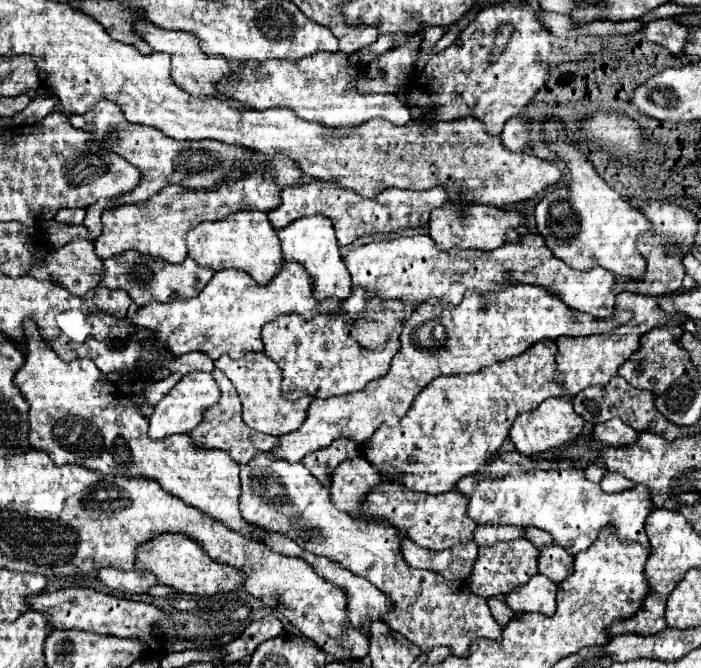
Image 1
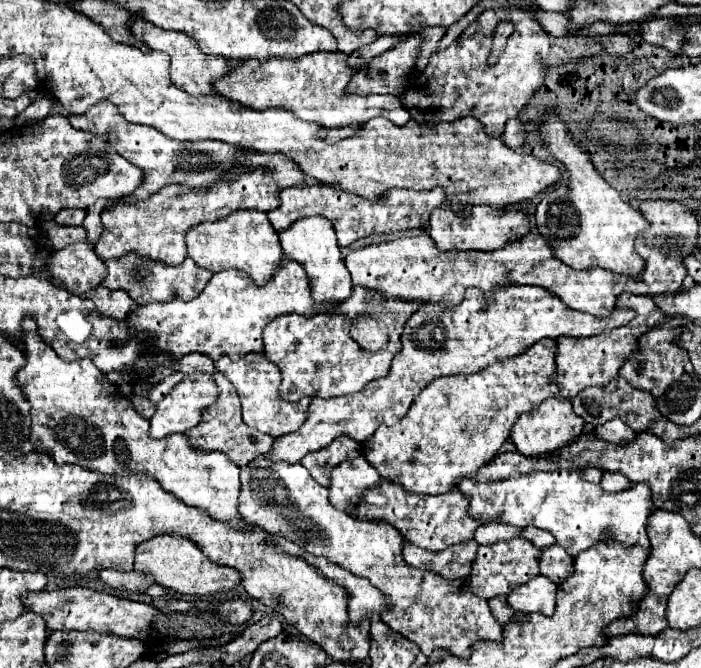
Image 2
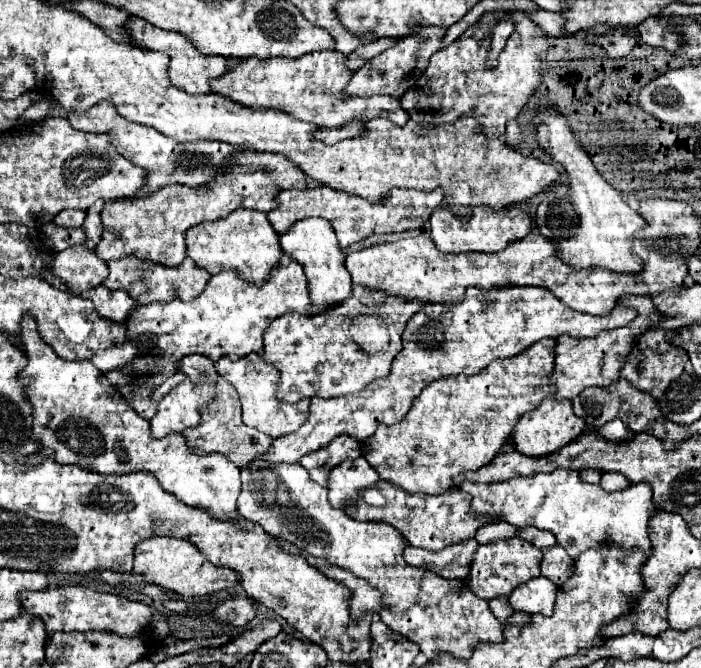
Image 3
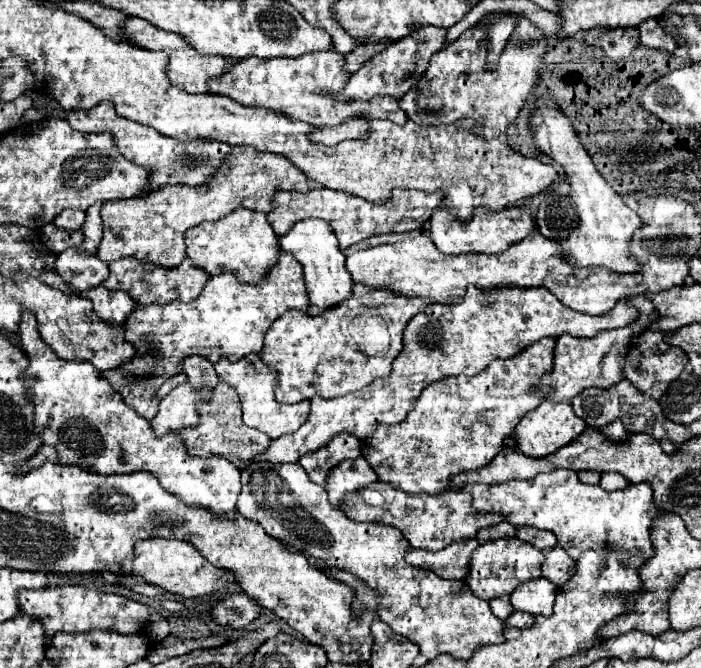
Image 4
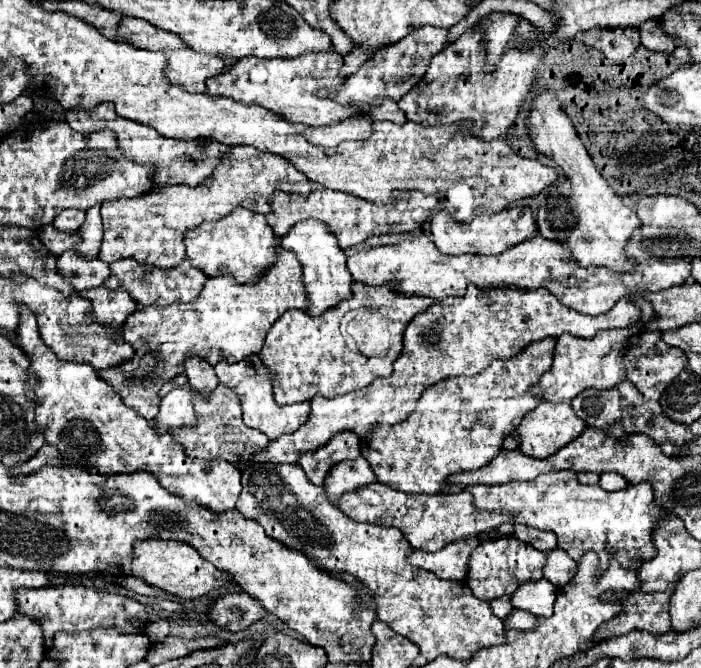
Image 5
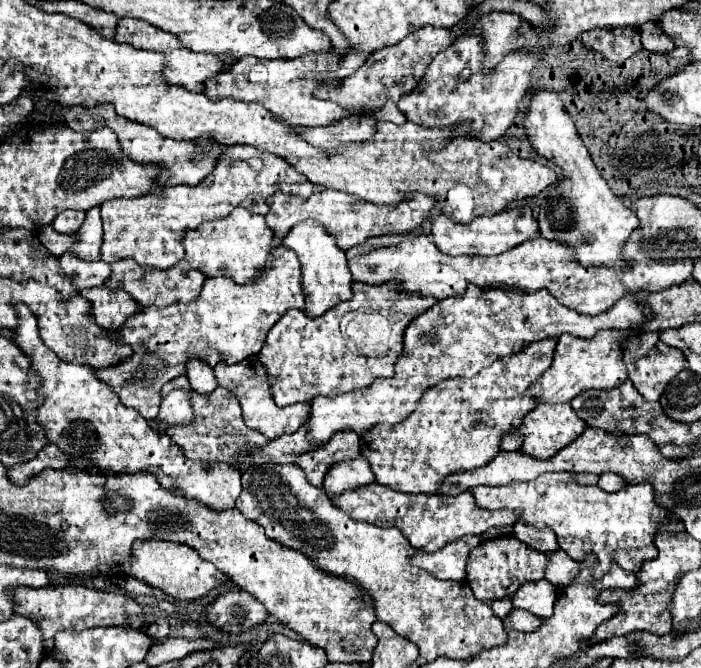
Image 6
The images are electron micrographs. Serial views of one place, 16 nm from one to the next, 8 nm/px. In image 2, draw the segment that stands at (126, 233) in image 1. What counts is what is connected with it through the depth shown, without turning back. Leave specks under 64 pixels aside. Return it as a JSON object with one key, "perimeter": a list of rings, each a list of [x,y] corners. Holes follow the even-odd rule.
{"perimeter":[[[246,150],[238,158],[238,166],[234,166],[232,174],[222,176],[208,188],[196,190],[188,186],[166,186],[146,200],[110,204],[102,212],[104,232],[94,250],[102,260],[136,252],[138,256],[160,260],[164,264],[180,264],[186,258],[184,236],[192,226],[198,226],[204,220],[222,220],[238,208],[270,212],[276,208],[278,192],[304,185],[304,173],[283,154],[270,155]]]}

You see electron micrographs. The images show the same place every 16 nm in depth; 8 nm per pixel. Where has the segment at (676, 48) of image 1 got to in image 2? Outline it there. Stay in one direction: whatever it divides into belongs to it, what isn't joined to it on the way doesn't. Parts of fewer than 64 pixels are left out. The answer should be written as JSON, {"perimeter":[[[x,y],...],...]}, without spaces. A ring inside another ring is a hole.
{"perimeter":[[[650,18],[640,24],[642,40],[652,46],[662,46],[676,54],[684,44],[684,30],[672,24],[670,18]]]}

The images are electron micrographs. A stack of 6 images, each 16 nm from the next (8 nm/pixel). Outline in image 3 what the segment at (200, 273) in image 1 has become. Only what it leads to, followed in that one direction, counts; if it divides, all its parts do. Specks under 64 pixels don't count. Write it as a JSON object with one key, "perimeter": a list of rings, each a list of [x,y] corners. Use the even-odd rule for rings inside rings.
{"perimeter":[[[128,256],[128,258],[108,262],[108,268],[110,274],[102,284],[110,290],[126,290],[130,298],[138,304],[152,304],[152,302],[166,304],[176,300],[178,294],[200,294],[206,282],[210,280],[210,274],[204,268],[196,268],[188,258],[180,266],[164,268],[160,264],[148,264],[144,260],[136,260],[134,256]]]}

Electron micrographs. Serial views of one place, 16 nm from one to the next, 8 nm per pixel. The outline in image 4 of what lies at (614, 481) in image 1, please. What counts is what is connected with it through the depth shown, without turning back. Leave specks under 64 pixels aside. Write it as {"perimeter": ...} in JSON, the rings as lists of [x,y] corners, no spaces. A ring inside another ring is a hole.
{"perimeter":[[[602,474],[600,478],[600,486],[608,492],[614,492],[614,490],[624,490],[628,486],[628,480],[624,480],[624,476],[620,474]]]}

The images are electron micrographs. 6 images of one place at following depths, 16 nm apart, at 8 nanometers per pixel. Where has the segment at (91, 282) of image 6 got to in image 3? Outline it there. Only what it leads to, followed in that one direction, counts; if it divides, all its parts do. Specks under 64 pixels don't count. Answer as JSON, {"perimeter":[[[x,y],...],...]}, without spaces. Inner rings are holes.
{"perimeter":[[[70,246],[54,254],[52,274],[60,276],[72,294],[82,294],[104,282],[108,276],[108,266],[86,248]]]}

